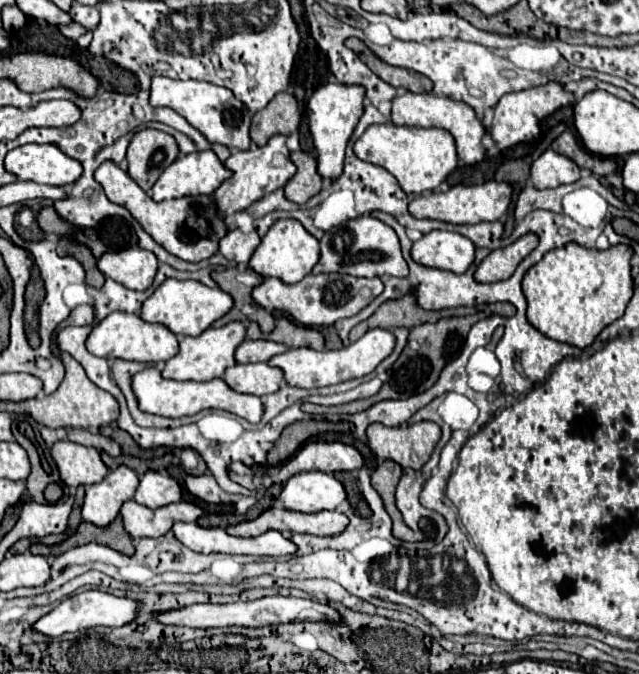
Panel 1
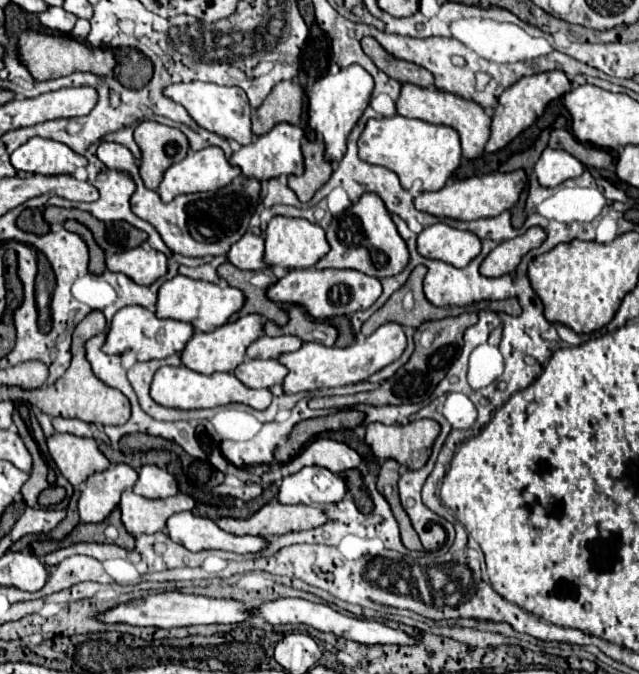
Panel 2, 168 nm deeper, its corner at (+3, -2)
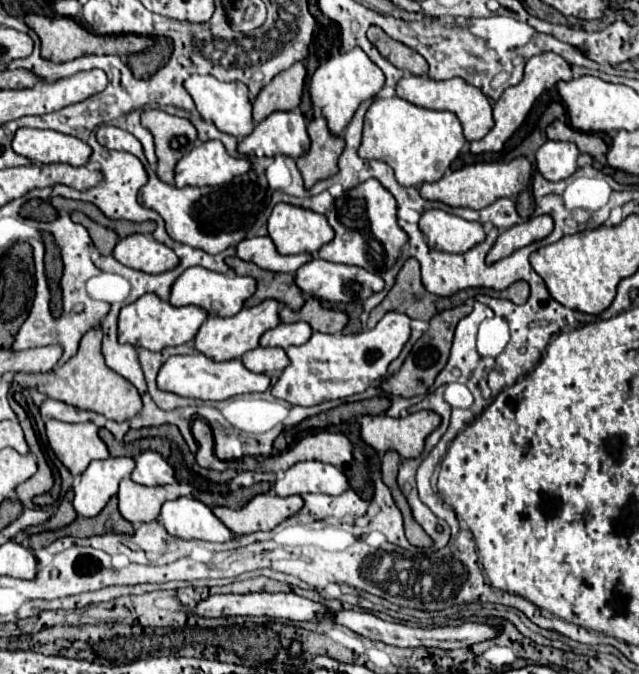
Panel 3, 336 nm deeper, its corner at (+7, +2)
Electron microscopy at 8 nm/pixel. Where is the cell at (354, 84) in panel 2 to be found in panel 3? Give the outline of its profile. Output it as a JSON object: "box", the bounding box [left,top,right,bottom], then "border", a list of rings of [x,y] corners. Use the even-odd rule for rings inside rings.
{"box":[310,49,384,137],"border":[[[352,49],[348,53],[340,53],[338,57],[328,59],[326,63],[322,63],[316,73],[310,79],[310,99],[312,99],[312,107],[320,109],[320,115],[326,119],[328,129],[334,137],[340,137],[342,131],[346,129],[346,125],[350,123],[350,119],[354,117],[358,105],[366,99],[376,97],[376,93],[382,89],[384,85],[384,75],[382,71],[366,57],[364,51]]]}

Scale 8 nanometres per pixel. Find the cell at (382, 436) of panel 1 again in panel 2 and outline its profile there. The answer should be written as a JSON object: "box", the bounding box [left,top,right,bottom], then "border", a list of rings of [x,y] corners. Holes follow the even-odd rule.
{"box":[366,419,440,469],"border":[[[418,419],[408,425],[366,425],[366,443],[380,459],[396,459],[408,469],[420,469],[432,451],[432,443],[440,433],[434,419]]]}

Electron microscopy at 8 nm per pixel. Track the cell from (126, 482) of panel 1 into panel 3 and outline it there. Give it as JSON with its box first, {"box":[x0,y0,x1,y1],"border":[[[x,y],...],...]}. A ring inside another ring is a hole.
{"box":[74,457,134,517],"border":[[[108,457],[94,461],[82,473],[80,485],[74,489],[74,509],[82,517],[98,515],[110,497],[118,493],[118,483],[130,477],[134,471],[134,459],[130,457]]]}

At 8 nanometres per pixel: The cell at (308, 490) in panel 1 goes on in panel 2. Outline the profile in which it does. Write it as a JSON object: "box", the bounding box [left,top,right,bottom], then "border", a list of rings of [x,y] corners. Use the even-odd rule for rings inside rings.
{"box":[278,467,346,505],"border":[[[304,467],[282,479],[278,501],[286,505],[326,505],[342,501],[346,485],[324,467]]]}

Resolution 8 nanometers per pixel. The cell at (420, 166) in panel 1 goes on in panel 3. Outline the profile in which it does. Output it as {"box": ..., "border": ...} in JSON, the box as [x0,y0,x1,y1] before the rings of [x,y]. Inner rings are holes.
{"box":[358,97,466,187],"border":[[[390,97],[374,99],[366,111],[358,155],[388,163],[394,169],[396,181],[400,185],[420,187],[422,183],[438,181],[444,175],[444,169],[458,157],[464,143],[466,139],[462,135],[462,125],[454,113],[430,111],[400,97]],[[436,163],[440,163],[440,167],[436,167]]]}

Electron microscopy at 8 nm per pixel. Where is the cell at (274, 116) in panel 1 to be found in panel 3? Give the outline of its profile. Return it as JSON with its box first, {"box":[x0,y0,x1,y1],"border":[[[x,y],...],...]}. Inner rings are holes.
{"box":[254,63,306,123],"border":[[[302,63],[278,73],[254,101],[254,121],[260,123],[274,111],[294,111],[300,105],[306,69]]]}

